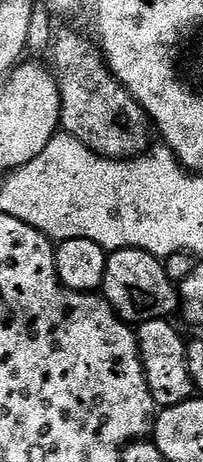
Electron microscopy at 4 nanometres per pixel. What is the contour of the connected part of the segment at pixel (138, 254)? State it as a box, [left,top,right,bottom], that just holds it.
[102,248,180,326]

